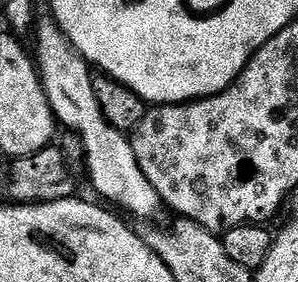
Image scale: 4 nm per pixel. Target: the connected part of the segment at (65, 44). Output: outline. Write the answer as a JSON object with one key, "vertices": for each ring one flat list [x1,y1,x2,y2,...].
{"vertices":[[38,19,36,32,35,62,41,73,41,85,58,125,62,129,70,128,75,135,81,136,85,164,89,167,89,180,93,183,94,190,102,196,100,199,110,200,105,201,110,205,118,204,113,206,122,213,130,212,133,216,153,216,157,211,162,211,163,205,155,186,151,186,143,170,139,170,132,139,126,133,115,130,115,126,111,126,111,122,103,118,103,110,99,110,99,98,95,98,93,85,94,69,73,49,73,43,63,34,56,20]]}

